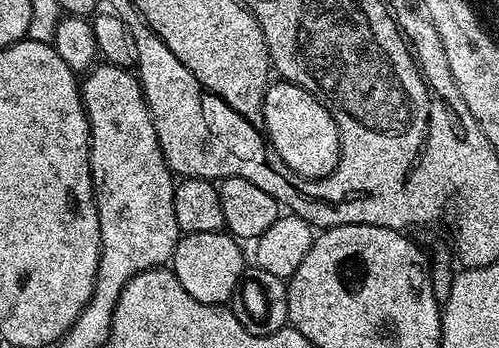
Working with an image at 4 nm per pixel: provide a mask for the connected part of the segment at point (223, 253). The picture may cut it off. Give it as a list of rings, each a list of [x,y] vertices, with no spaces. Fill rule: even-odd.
[[[199,232],[187,234],[177,240],[171,259],[171,269],[179,284],[195,300],[208,306],[228,303],[228,298],[238,293],[241,279],[246,273],[245,258],[241,255],[242,243],[225,232]]]

